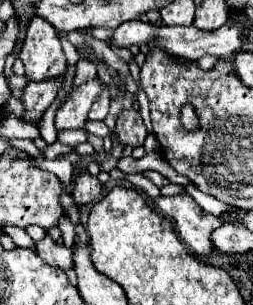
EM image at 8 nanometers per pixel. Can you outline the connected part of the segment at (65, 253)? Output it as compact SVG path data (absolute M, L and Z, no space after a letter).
M46 235L44 239L36 241L36 253L48 263L48 265L54 265L54 267L60 267L60 269L68 269L68 267L74 267L72 263L72 249L56 243L50 235Z

